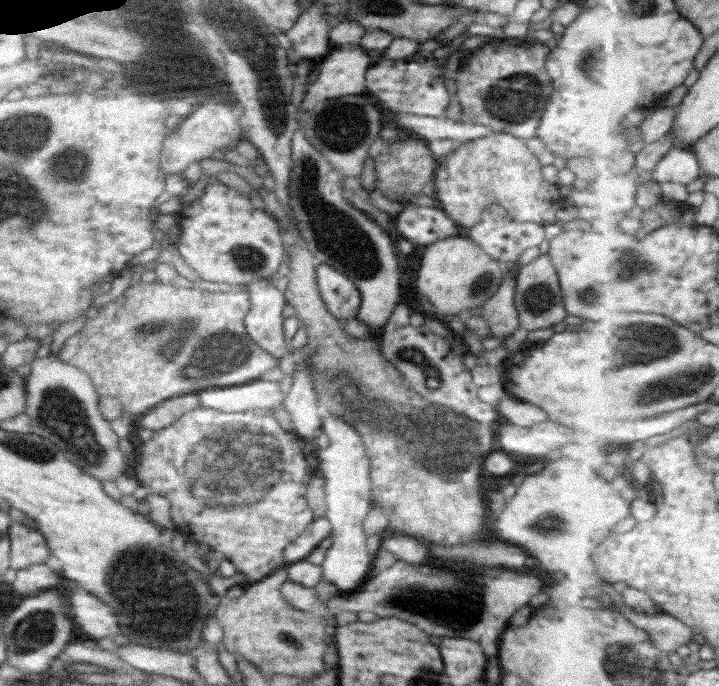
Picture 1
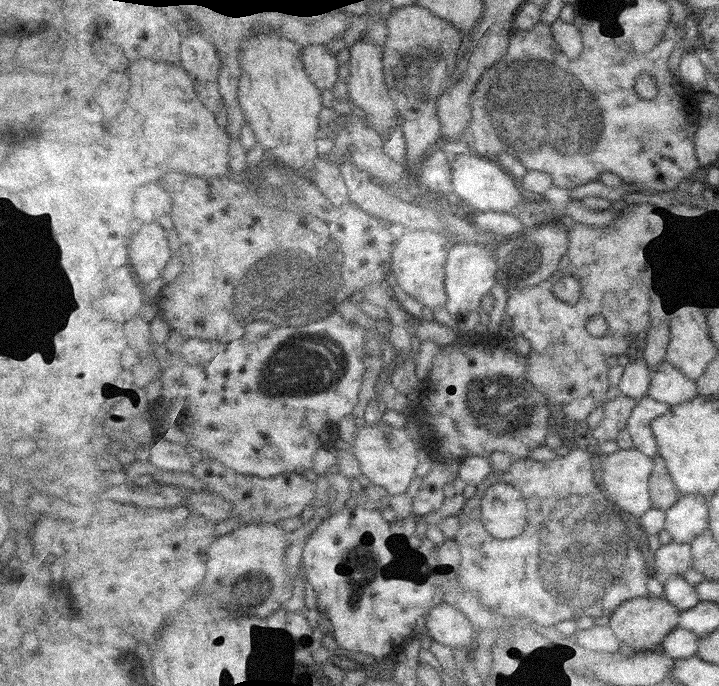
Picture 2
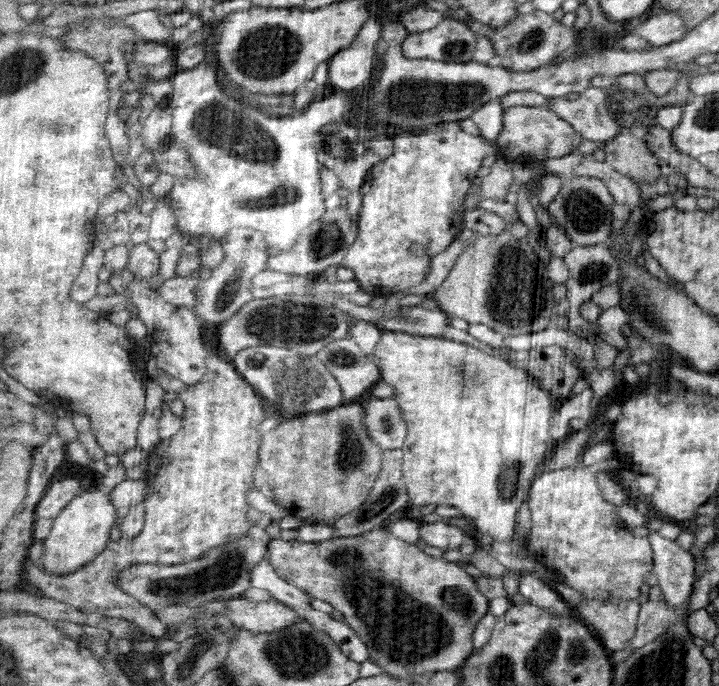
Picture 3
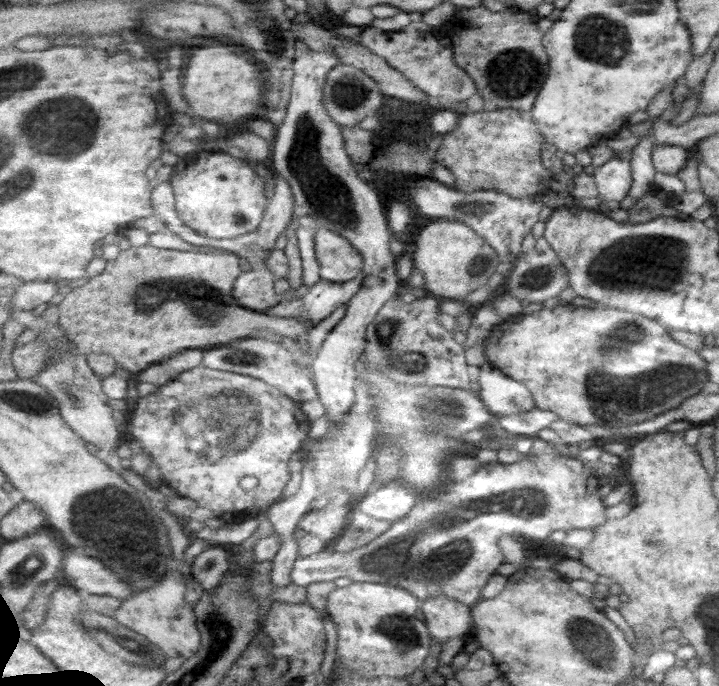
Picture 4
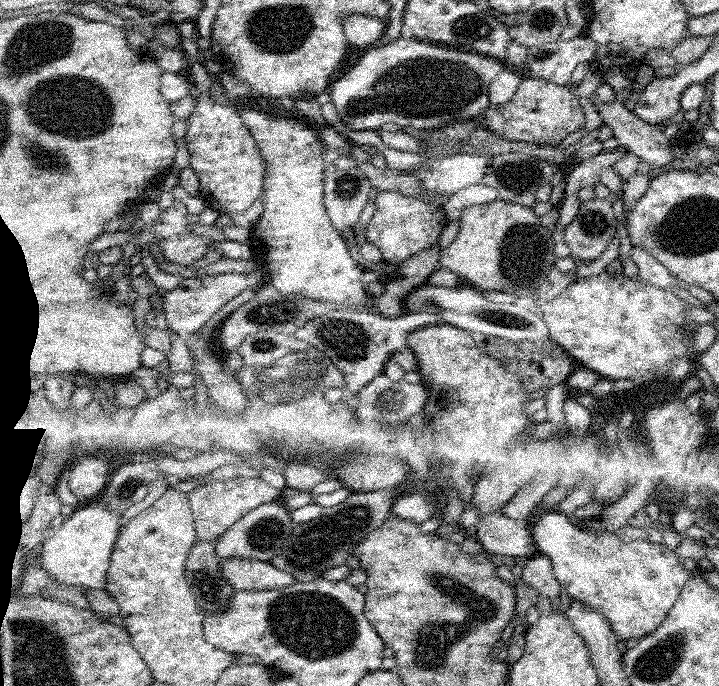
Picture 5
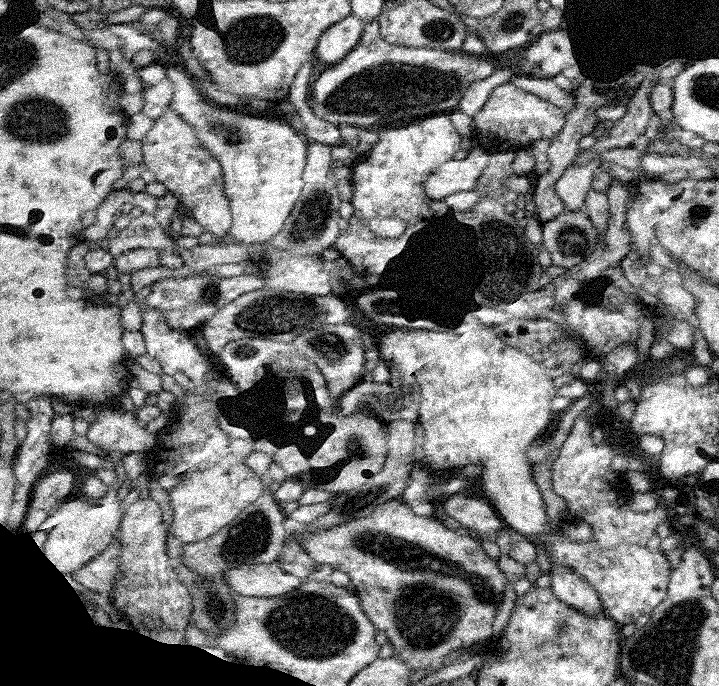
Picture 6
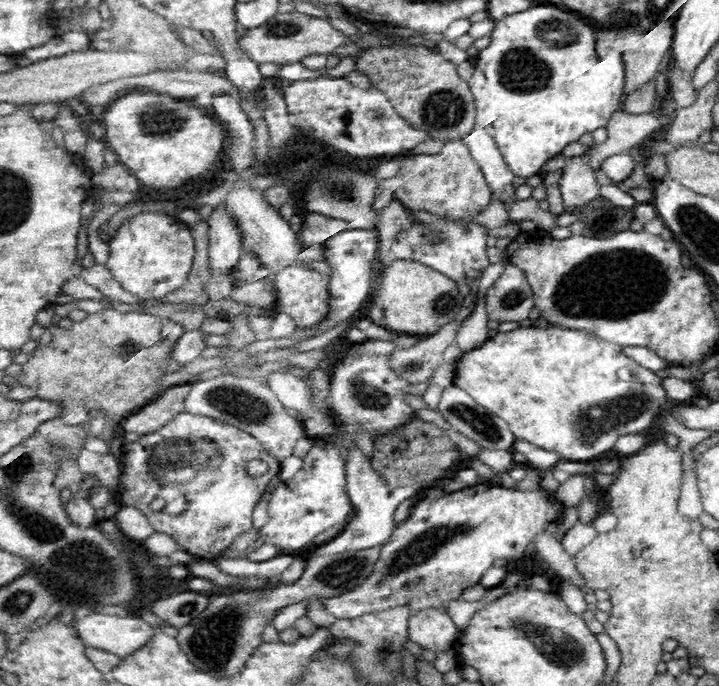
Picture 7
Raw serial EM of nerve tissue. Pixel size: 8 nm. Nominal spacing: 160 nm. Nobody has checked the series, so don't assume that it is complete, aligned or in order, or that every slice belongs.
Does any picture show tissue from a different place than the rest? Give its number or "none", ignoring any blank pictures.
2

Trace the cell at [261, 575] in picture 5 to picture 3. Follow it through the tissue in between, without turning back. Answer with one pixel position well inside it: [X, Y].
[273, 616]

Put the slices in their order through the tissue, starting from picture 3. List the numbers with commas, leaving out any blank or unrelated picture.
3, 6, 5, 7, 4, 1

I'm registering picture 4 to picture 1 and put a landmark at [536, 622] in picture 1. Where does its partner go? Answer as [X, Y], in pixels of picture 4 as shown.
[514, 597]

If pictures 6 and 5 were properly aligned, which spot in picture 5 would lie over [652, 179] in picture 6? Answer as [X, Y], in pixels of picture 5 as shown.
[678, 179]

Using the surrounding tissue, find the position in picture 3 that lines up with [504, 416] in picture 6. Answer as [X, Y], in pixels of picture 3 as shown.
[490, 445]

